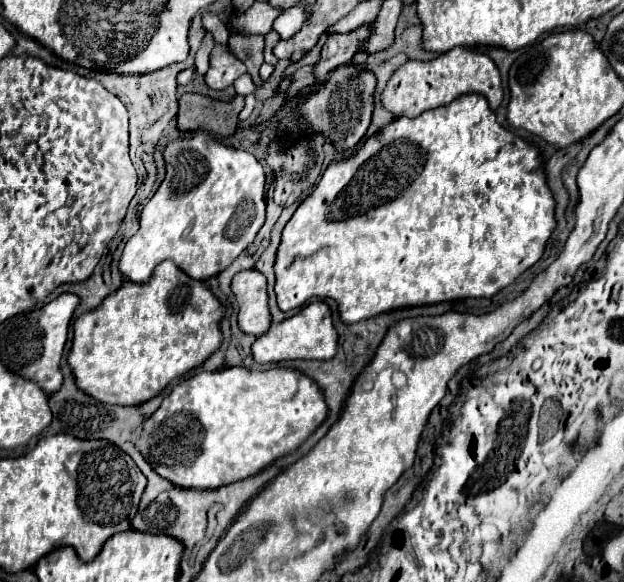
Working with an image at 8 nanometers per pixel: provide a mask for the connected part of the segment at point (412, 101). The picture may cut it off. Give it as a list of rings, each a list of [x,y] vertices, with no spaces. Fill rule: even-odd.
[[[455,47],[447,53],[437,55],[431,61],[407,61],[405,65],[401,65],[383,89],[381,103],[395,117],[417,117],[423,111],[443,107],[465,93],[481,93],[483,97],[487,97],[489,107],[493,111],[503,101],[501,79],[495,63],[483,53],[465,47]]]

